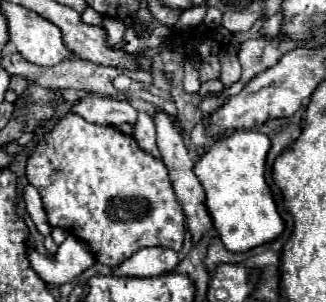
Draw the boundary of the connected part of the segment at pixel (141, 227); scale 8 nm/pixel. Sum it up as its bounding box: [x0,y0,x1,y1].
[26,114,186,266]

